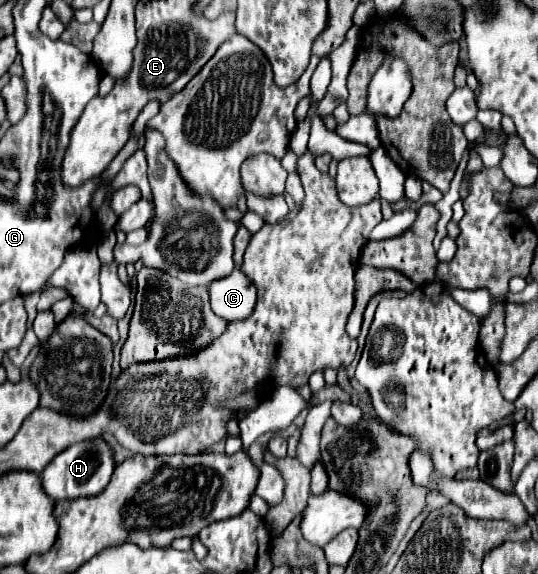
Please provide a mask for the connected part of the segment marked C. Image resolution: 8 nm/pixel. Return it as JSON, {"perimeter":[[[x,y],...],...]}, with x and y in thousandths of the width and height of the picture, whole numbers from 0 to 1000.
{"perimeter":[[[435,469],[424,483],[390,493],[394,542],[420,559],[450,559],[472,545],[476,500],[446,472]]]}

